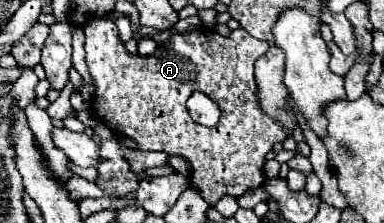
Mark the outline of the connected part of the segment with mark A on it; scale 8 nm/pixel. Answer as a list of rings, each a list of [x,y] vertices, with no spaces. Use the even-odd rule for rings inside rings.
[[[110,17],[84,23],[84,33],[86,65],[96,87],[90,109],[116,135],[130,137],[142,151],[166,151],[168,155],[180,155],[188,159],[192,165],[190,183],[210,205],[214,205],[222,195],[232,195],[238,199],[244,191],[256,189],[266,181],[266,153],[272,149],[274,143],[286,139],[286,129],[276,119],[270,119],[270,115],[266,115],[258,103],[254,63],[270,49],[266,41],[254,39],[242,29],[232,31],[228,37],[222,37],[212,29],[196,29],[190,33],[172,35],[166,43],[158,45],[152,55],[142,57],[138,53],[132,55],[126,51],[124,43],[118,37],[118,29]],[[192,91],[202,91],[220,105],[222,117],[216,127],[202,127],[190,119],[186,101]]]

